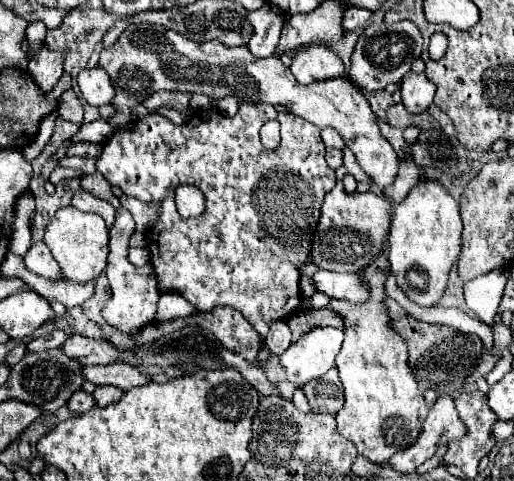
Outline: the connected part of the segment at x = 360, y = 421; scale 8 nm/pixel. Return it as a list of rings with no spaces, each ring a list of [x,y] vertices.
[[[385,249],[365,269],[365,277],[371,285],[371,297],[361,305],[353,305],[343,299],[333,299],[329,305],[331,309],[341,313],[345,319],[345,341],[337,355],[337,369],[339,369],[341,383],[345,387],[345,405],[335,415],[335,421],[337,421],[339,433],[343,437],[347,437],[349,441],[353,441],[353,445],[357,447],[357,453],[367,457],[373,463],[379,463],[381,459],[389,459],[395,451],[405,449],[411,443],[415,443],[415,439],[421,433],[421,425],[427,417],[427,411],[429,411],[429,407],[423,399],[423,393],[407,365],[407,343],[393,329],[389,329],[389,315],[387,315],[387,307],[383,303],[383,297],[385,297],[383,283],[385,283],[387,271],[389,269],[387,269],[387,249]]]

